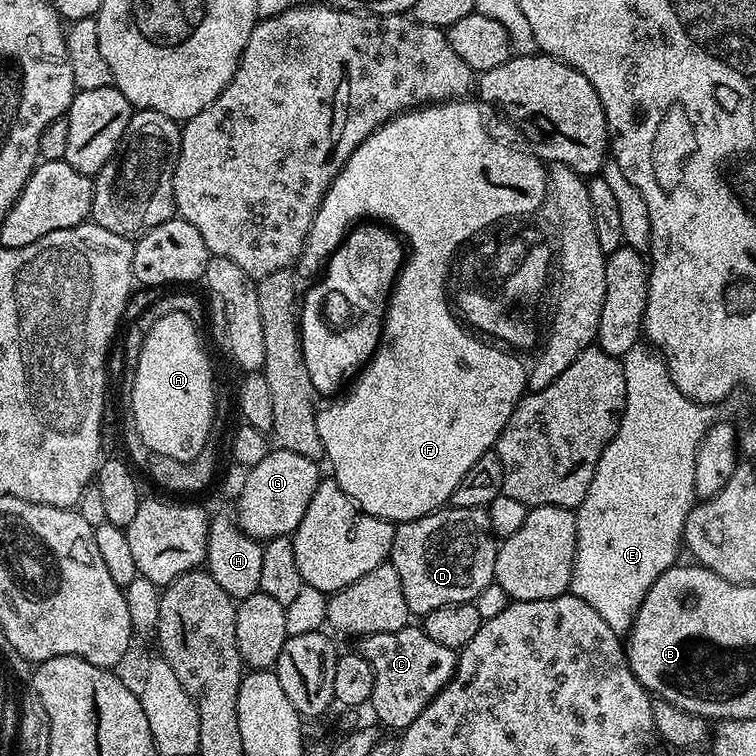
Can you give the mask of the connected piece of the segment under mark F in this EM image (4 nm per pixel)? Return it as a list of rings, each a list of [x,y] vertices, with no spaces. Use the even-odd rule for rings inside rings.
[[[468,98],[450,100],[446,104],[430,104],[402,112],[382,125],[377,132],[367,136],[358,146],[358,150],[354,150],[354,154],[350,154],[350,158],[342,166],[342,170],[336,175],[332,185],[326,190],[326,194],[322,198],[322,206],[318,206],[318,214],[314,214],[310,234],[306,238],[304,249],[298,261],[299,267],[323,269],[329,255],[343,243],[344,237],[347,236],[353,225],[365,218],[371,218],[373,221],[383,222],[385,225],[391,226],[403,237],[410,249],[406,256],[406,263],[396,278],[391,299],[388,301],[380,342],[371,357],[373,362],[378,362],[378,366],[366,366],[369,370],[374,370],[370,374],[368,388],[376,388],[376,390],[368,396],[346,394],[337,404],[332,404],[329,408],[321,407],[316,413],[318,438],[322,438],[324,456],[326,461],[328,460],[329,466],[332,467],[331,475],[338,482],[340,489],[356,503],[360,511],[393,522],[417,520],[426,514],[435,512],[437,508],[445,507],[451,501],[458,482],[462,482],[462,478],[466,478],[466,470],[470,470],[470,466],[474,466],[474,462],[478,462],[478,458],[482,458],[482,454],[495,449],[497,438],[502,434],[506,422],[510,422],[510,414],[514,414],[514,406],[518,406],[518,402],[525,396],[528,388],[529,369],[526,364],[524,368],[523,363],[525,361],[519,355],[511,356],[510,353],[503,352],[500,348],[491,348],[490,345],[483,344],[482,341],[484,340],[479,335],[469,331],[454,315],[454,308],[450,303],[450,292],[448,296],[450,283],[445,279],[444,267],[446,266],[446,254],[452,253],[453,246],[460,244],[460,239],[463,236],[468,236],[468,231],[481,228],[484,225],[484,218],[490,218],[494,212],[500,212],[504,208],[510,208],[510,212],[514,212],[518,208],[518,202],[526,200],[526,198],[540,204],[540,195],[542,194],[542,174],[539,173],[540,157],[535,154],[527,156],[526,153],[519,152],[518,149],[511,148],[510,145],[503,144],[500,140],[495,140],[484,129],[484,120],[480,117],[481,105],[479,103],[476,103],[477,105],[471,104],[470,101],[471,99]]]

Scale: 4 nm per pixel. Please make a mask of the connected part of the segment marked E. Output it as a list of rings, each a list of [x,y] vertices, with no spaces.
[[[637,346],[631,348],[622,358],[622,363],[624,365],[624,377],[626,378],[626,406],[624,407],[624,413],[614,438],[606,446],[606,450],[602,450],[602,458],[598,458],[596,473],[590,482],[590,490],[586,494],[586,498],[582,501],[579,508],[575,509],[576,557],[572,567],[570,592],[571,595],[582,598],[582,602],[586,602],[586,606],[598,610],[598,615],[606,621],[606,626],[610,626],[610,630],[614,630],[618,634],[627,634],[632,629],[636,612],[642,606],[642,598],[646,598],[650,586],[654,586],[656,579],[667,568],[671,568],[677,563],[676,551],[681,551],[682,548],[684,523],[688,517],[688,511],[691,510],[693,504],[697,503],[698,500],[696,487],[694,486],[694,462],[700,449],[700,443],[704,441],[705,434],[708,433],[709,428],[714,423],[714,417],[712,417],[713,409],[711,407],[698,404],[696,401],[686,398],[686,394],[682,394],[682,390],[678,390],[678,386],[674,386],[674,382],[668,373],[668,368],[664,364],[663,356],[651,347]]]

